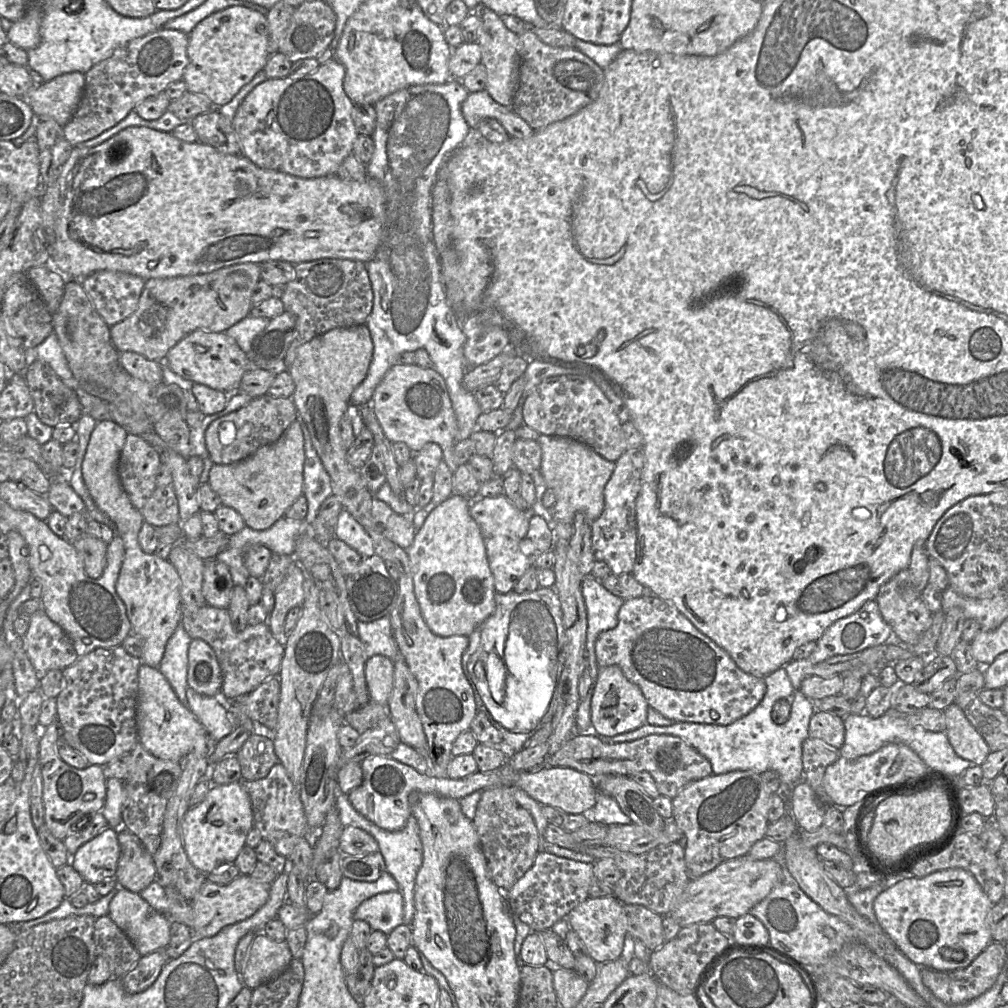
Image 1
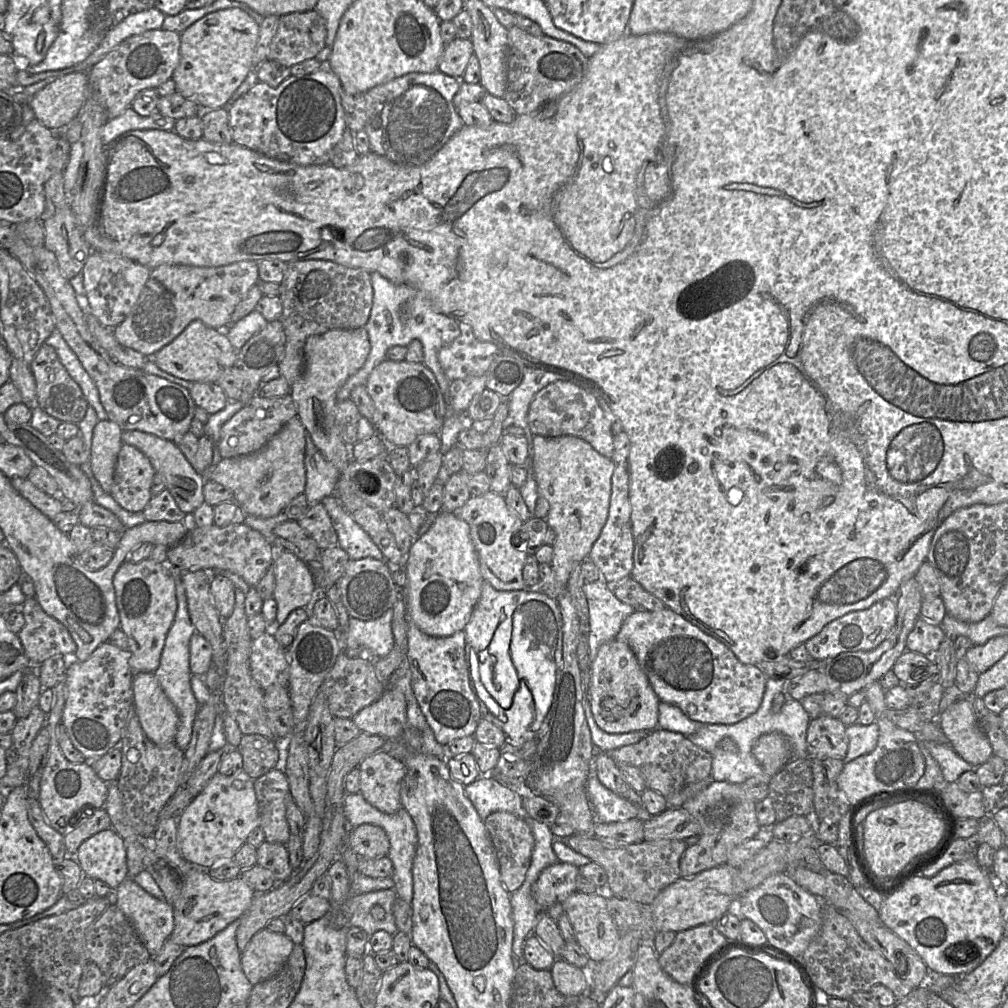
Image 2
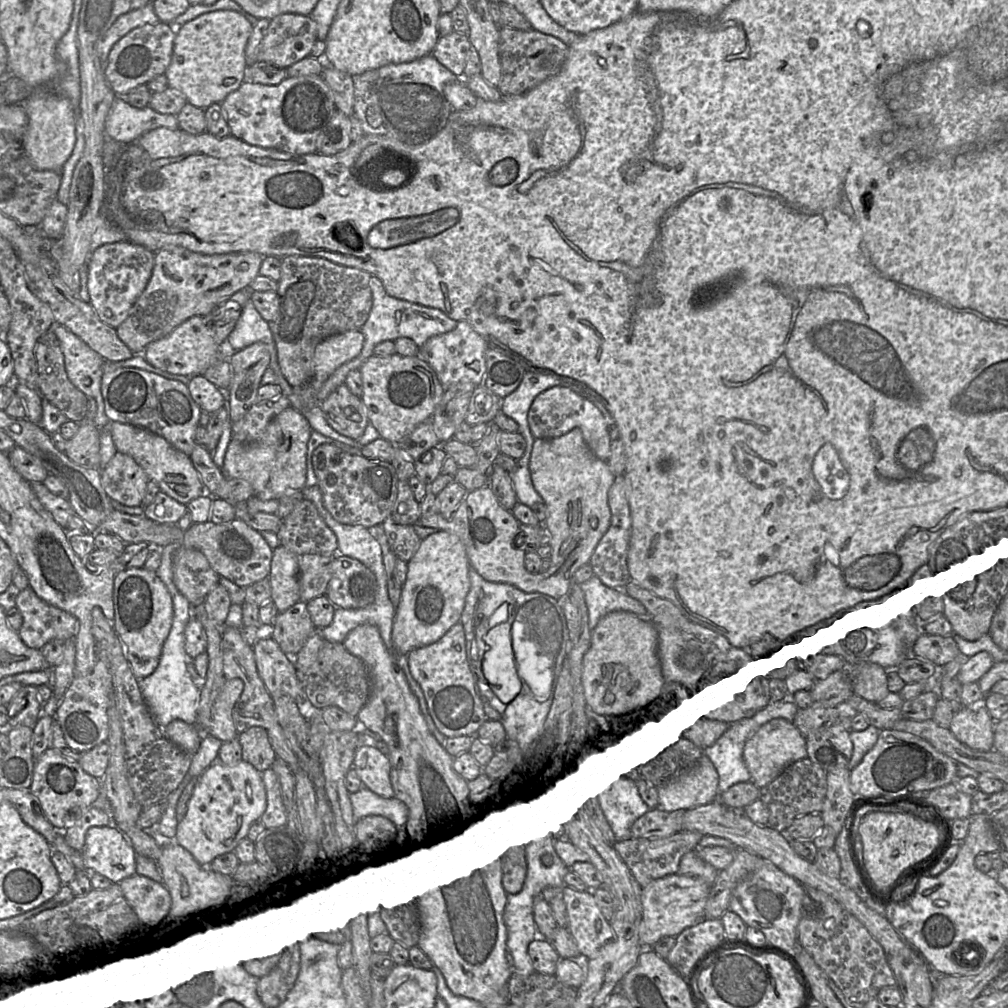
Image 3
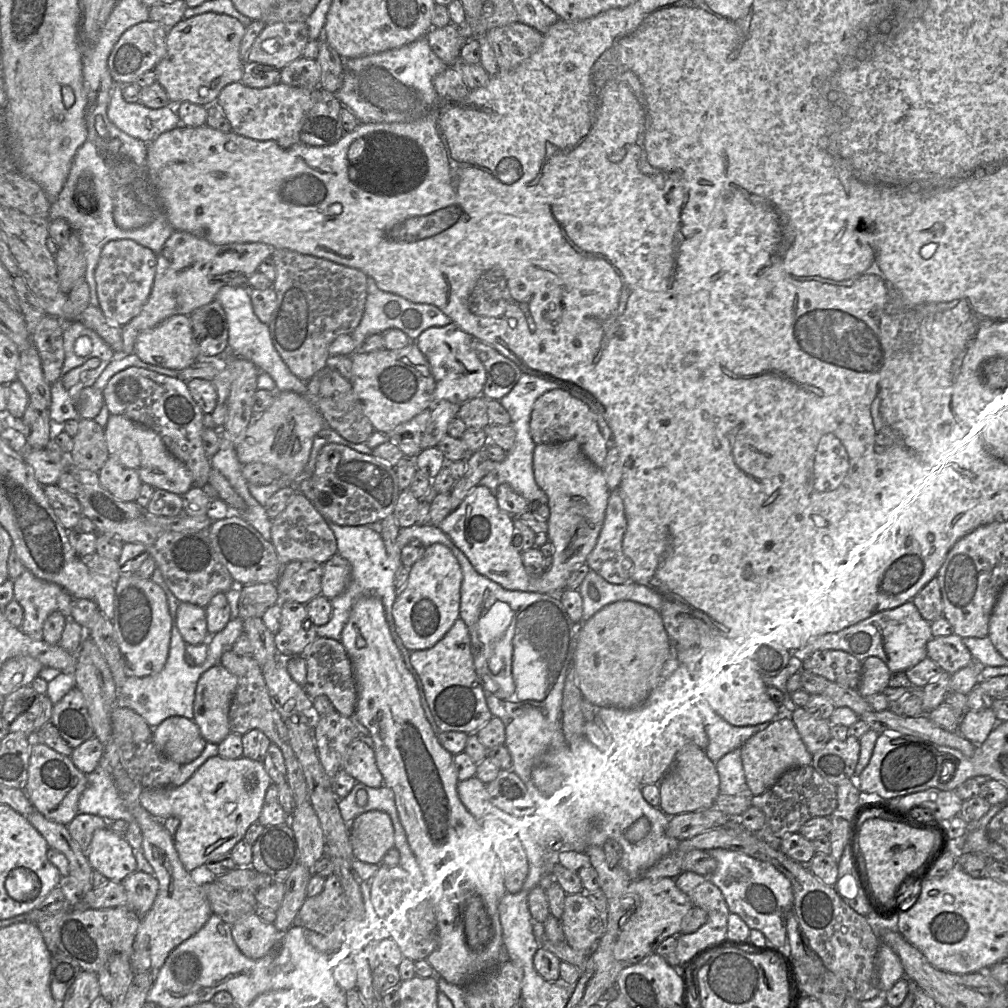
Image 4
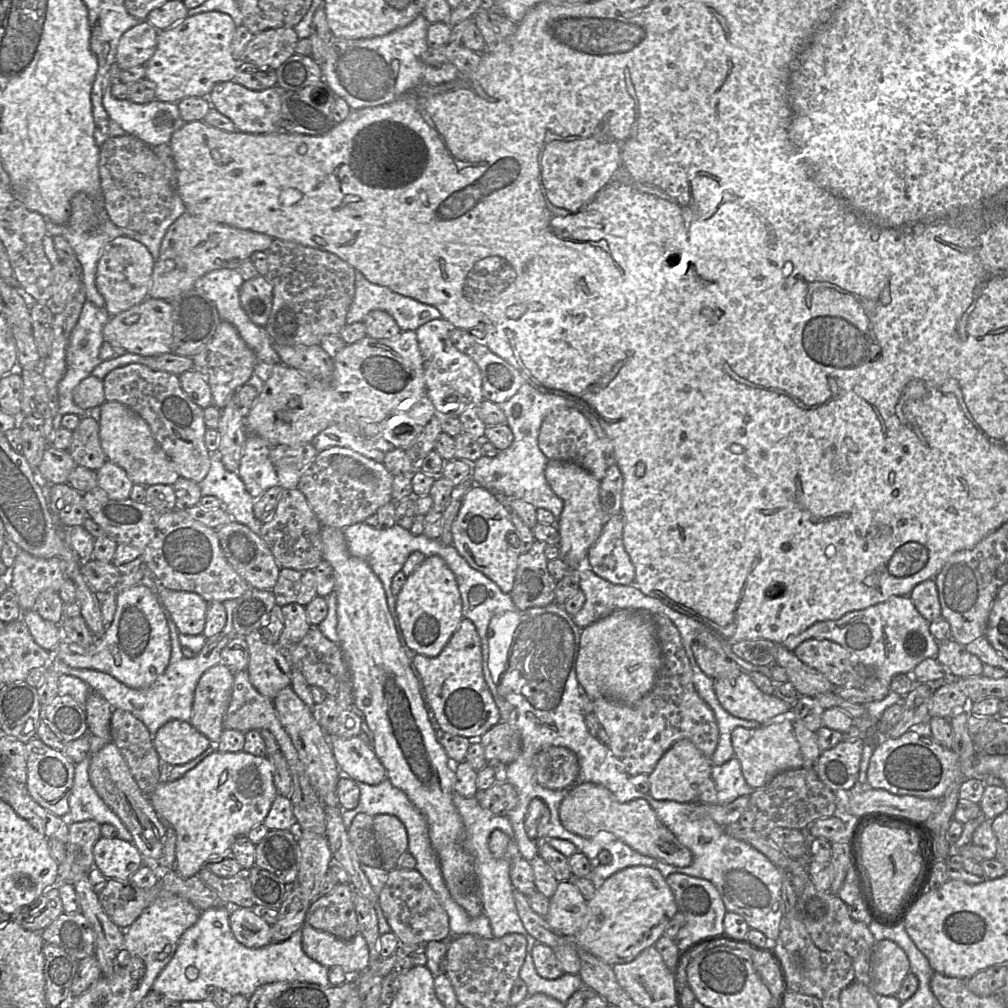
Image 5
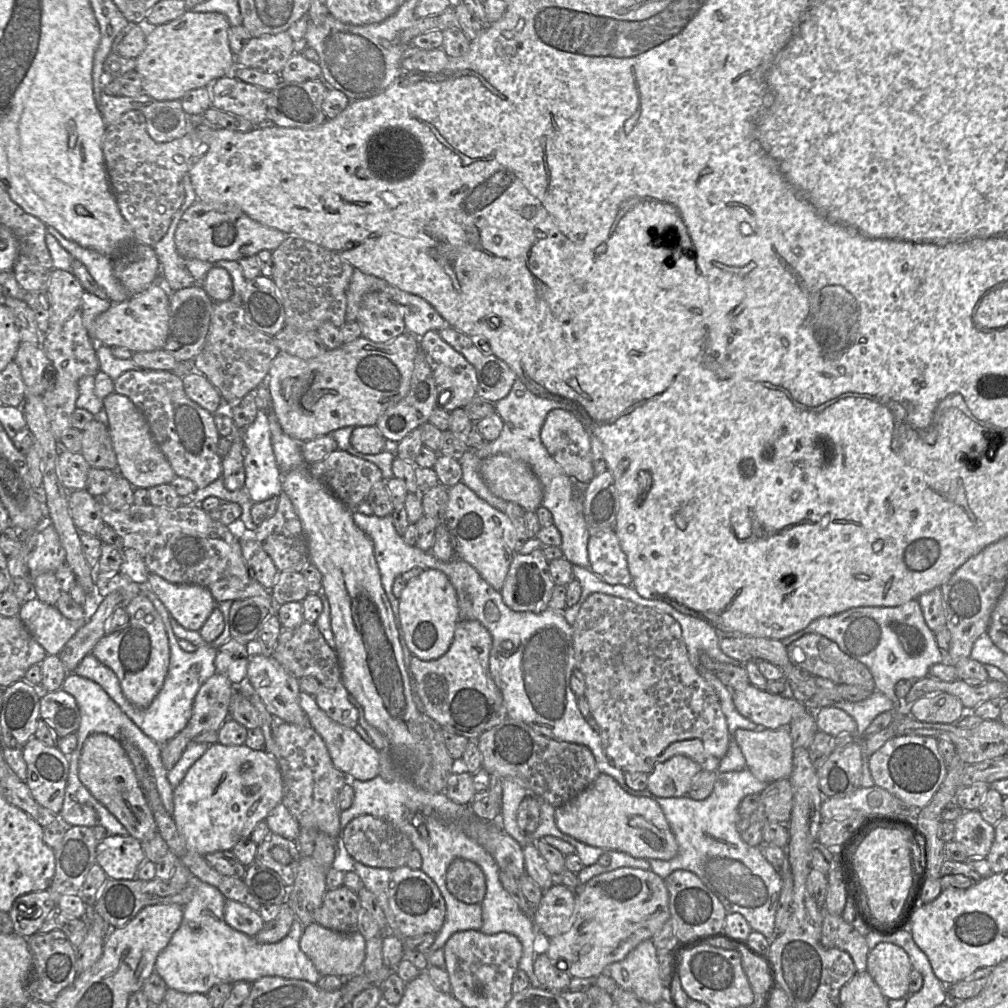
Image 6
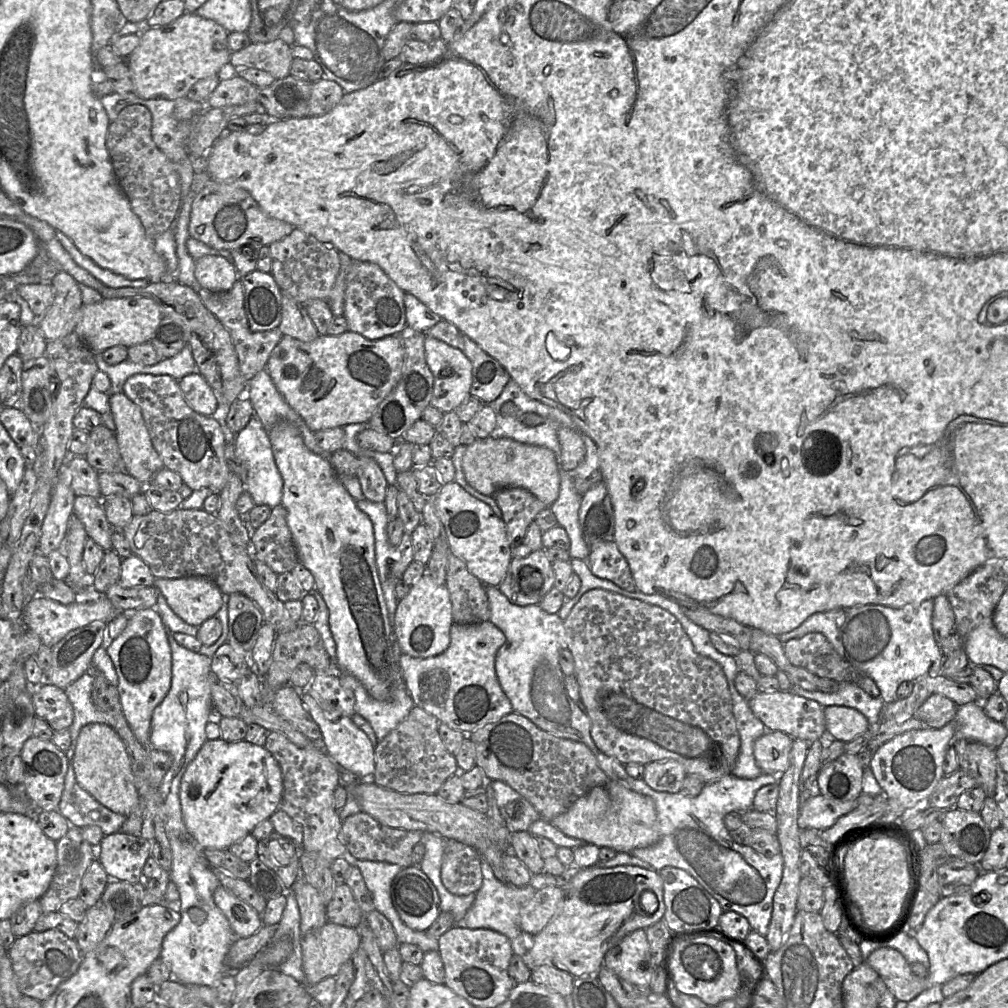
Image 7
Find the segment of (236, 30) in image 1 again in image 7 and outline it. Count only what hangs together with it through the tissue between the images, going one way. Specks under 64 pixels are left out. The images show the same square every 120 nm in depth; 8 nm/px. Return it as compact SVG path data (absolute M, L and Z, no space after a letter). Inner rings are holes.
M185 12L167 25L143 31L139 45L124 58L131 72L133 93L143 99L172 101L187 96L197 81L217 75L230 62L228 34L217 22L192 12Z

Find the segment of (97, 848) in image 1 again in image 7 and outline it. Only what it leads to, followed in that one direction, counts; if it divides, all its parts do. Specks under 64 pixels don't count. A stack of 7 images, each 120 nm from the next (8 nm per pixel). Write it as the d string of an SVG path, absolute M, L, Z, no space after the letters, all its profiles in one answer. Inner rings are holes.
M116 832L105 836L97 849L97 859L110 880L138 884L150 857L150 843L142 836Z

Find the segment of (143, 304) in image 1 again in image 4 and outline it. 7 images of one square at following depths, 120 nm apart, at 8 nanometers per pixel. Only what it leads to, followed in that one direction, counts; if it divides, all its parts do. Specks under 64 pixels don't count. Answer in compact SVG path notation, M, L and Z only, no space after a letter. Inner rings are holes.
M174 230L157 253L155 277L147 301L139 313L121 327L123 345L121 353L117 354L134 352L136 339L141 332L157 326L173 315L189 315L196 308L211 303L222 287L227 285L248 287L249 277L258 271L258 267L263 260L271 256L273 249L271 246L260 242L216 245L191 233Z

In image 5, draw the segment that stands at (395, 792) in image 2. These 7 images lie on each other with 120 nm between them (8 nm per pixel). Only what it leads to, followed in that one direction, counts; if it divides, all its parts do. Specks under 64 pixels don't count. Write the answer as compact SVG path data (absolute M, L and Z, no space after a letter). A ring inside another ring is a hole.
M327 736L335 760L344 775L356 782L377 785L387 778L387 772L373 748L354 736Z

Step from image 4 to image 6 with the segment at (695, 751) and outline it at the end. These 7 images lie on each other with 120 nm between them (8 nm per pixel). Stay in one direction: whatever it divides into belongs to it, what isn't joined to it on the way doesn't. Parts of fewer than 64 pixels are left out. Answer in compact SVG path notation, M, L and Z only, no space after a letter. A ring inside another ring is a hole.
M676 755L658 764L649 774L647 789L658 797L682 797L688 794L701 766L684 755Z

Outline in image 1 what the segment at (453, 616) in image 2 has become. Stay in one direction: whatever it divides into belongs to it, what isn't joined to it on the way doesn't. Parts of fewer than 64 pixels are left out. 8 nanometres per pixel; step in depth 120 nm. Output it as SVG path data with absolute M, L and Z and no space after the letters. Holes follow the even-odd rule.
M451 495L433 510L423 526L416 531L411 546L405 549L414 575L422 616L429 629L441 637L469 636L495 609L494 578L480 528L469 511L471 502L460 495Z

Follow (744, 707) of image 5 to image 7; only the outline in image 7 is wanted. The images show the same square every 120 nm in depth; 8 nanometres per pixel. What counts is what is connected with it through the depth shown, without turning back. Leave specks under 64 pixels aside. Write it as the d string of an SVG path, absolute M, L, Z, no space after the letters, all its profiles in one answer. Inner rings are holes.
M758 692L748 701L753 714L760 719L767 731L783 732L793 739L801 739L812 743L819 739L835 740L827 736L824 706L791 692Z

